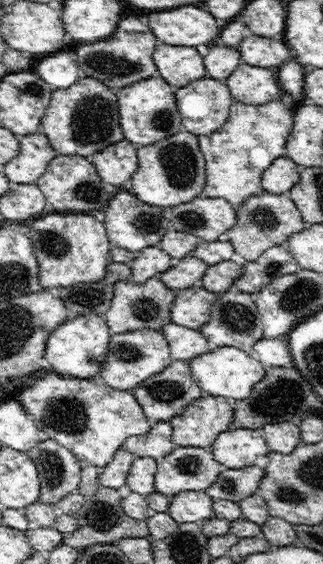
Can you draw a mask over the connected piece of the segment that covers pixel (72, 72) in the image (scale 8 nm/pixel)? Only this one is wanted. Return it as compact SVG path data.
M57 53L37 61L34 69L52 90L68 89L79 80L81 71L74 55Z

